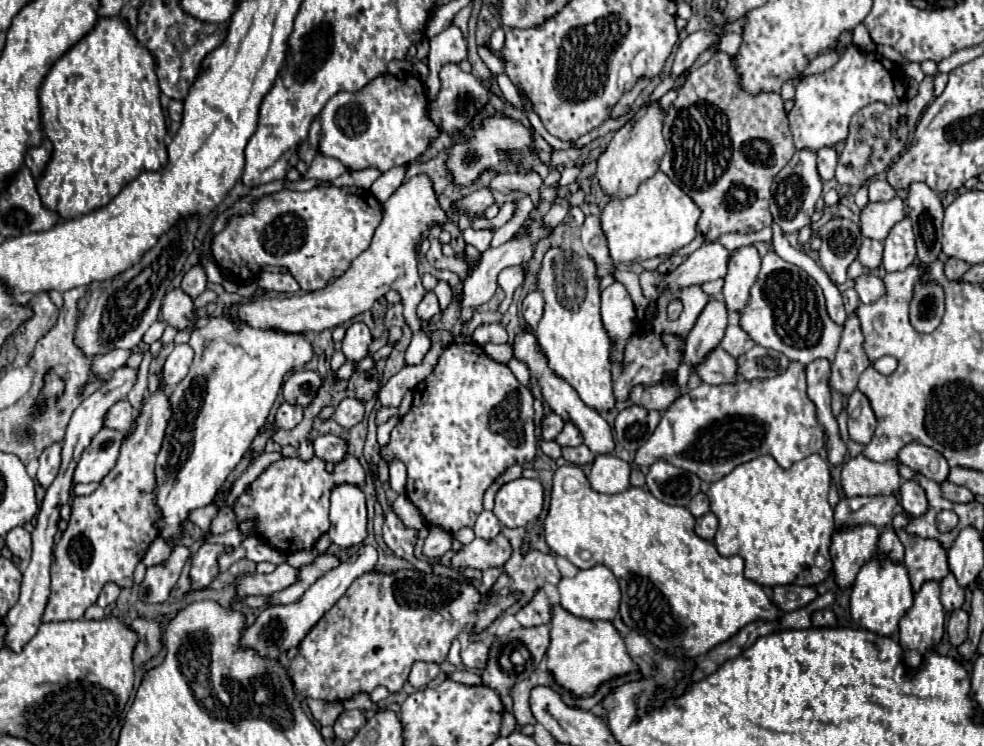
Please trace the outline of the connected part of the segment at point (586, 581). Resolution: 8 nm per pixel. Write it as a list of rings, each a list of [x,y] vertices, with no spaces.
[[[602,564],[578,570],[578,574],[572,578],[562,578],[558,584],[558,592],[560,592],[560,604],[574,616],[588,620],[614,620],[614,616],[618,614],[620,588],[614,574]]]

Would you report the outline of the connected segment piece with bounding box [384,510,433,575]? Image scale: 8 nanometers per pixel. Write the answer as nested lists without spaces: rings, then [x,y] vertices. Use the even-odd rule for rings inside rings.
[[[388,510],[386,522],[384,522],[384,542],[386,542],[386,546],[388,546],[398,558],[408,560],[415,568],[427,575],[432,574],[433,568],[429,562],[416,560],[416,558],[414,558],[414,544],[416,544],[416,540],[418,540],[418,532],[406,528],[406,526],[400,522],[400,518],[398,518],[392,510]]]

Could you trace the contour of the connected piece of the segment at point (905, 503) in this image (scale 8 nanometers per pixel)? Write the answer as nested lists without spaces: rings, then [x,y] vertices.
[[[906,480],[900,486],[900,506],[912,514],[912,516],[922,516],[928,508],[926,492],[920,488],[916,480]]]

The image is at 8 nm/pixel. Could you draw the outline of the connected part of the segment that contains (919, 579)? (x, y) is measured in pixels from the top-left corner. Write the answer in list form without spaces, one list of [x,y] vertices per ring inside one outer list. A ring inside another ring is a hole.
[[[898,512],[892,520],[892,528],[900,532],[900,542],[906,548],[904,566],[908,568],[912,580],[912,592],[918,592],[924,580],[940,582],[948,574],[948,560],[940,542],[904,532],[904,521],[909,521],[909,516],[905,512]]]

